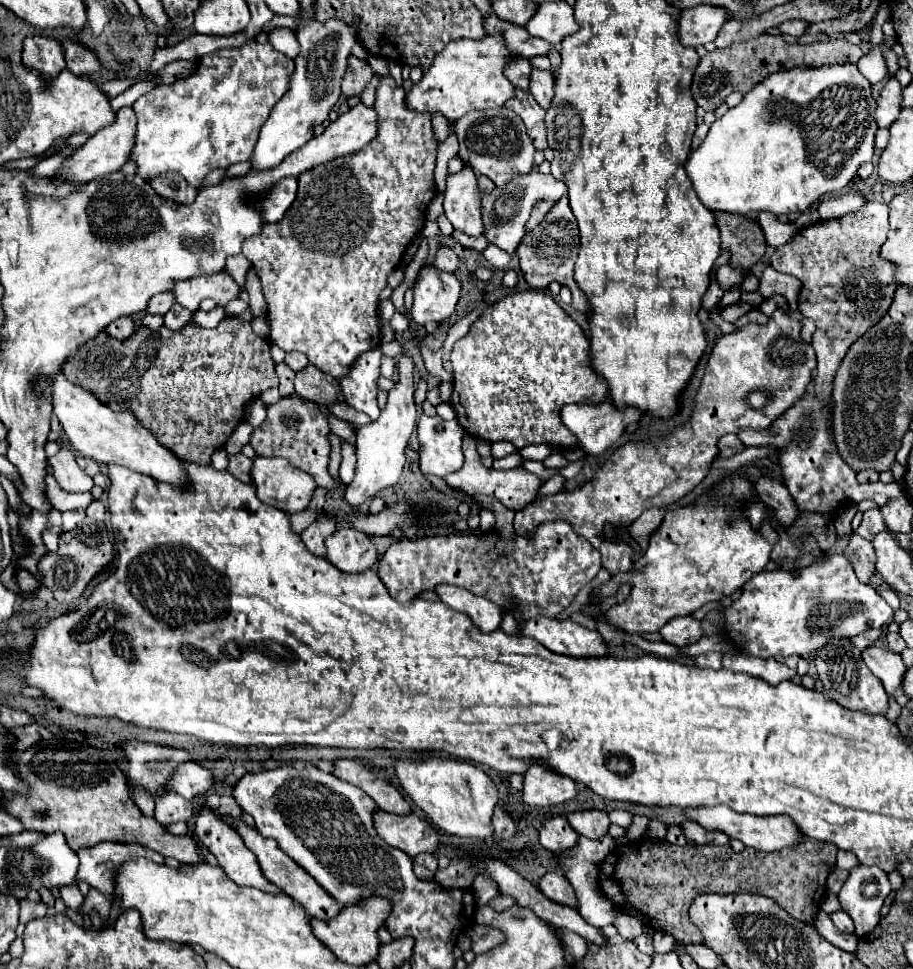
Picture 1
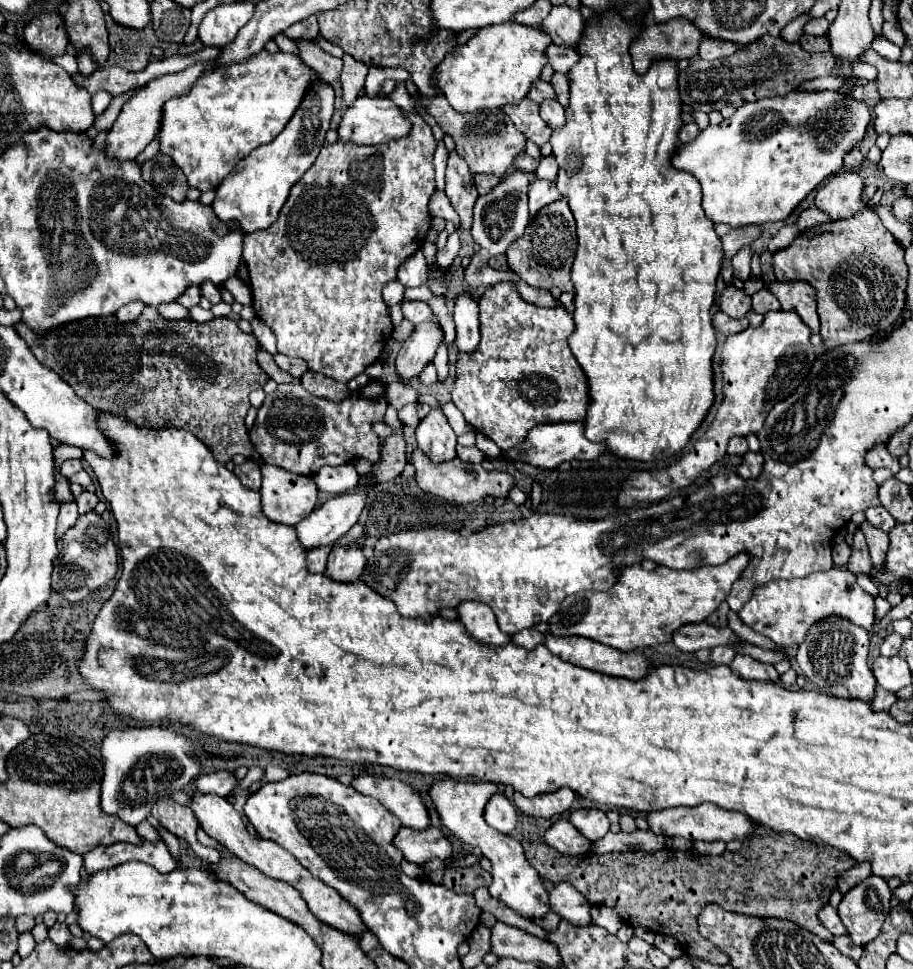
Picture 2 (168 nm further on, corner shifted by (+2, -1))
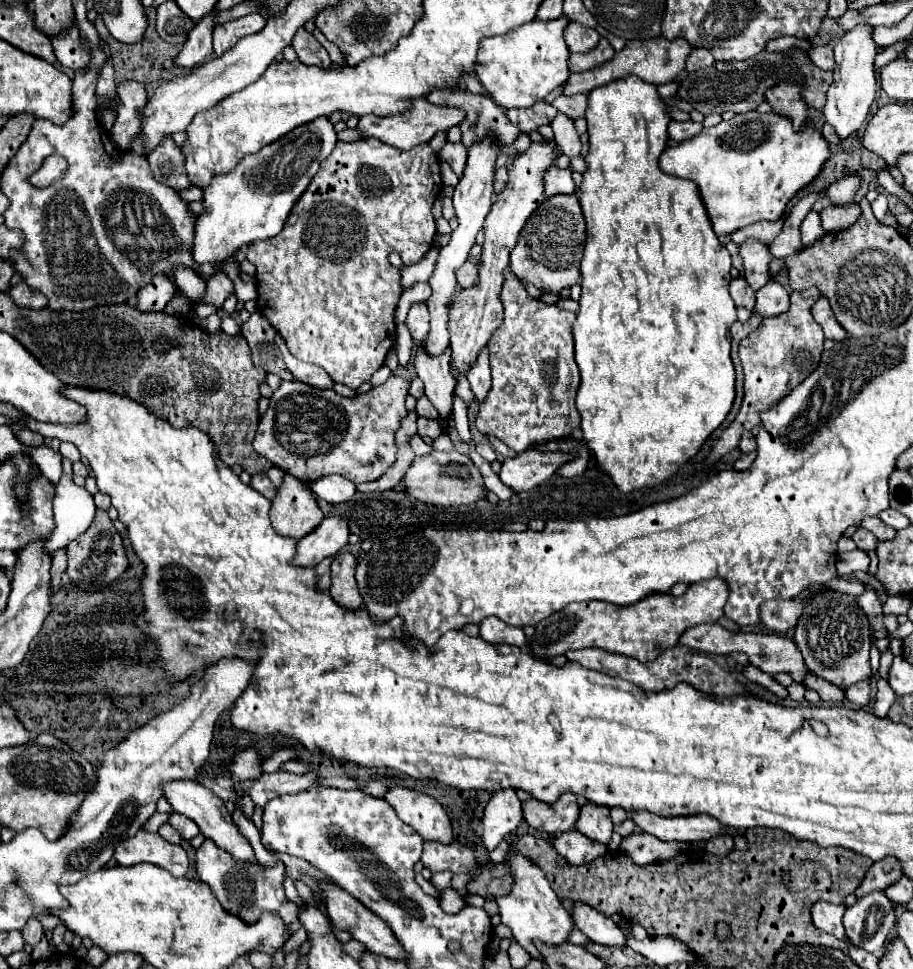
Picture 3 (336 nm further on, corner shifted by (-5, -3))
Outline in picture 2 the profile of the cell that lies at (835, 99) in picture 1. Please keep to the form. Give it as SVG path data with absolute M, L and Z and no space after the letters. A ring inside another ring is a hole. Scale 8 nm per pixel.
M791 91L783 97L773 97L773 99L759 99L755 103L745 103L743 107L739 107L735 111L735 115L731 119L723 119L719 125L709 125L707 129L703 129L693 141L677 147L677 151L673 153L673 167L679 169L679 171L687 171L691 173L703 187L703 209L705 209L705 215L717 225L717 223L725 223L725 225L731 225L731 227L743 227L743 225L751 225L751 223L757 223L757 225L763 225L763 223L769 223L769 221L783 221L789 217L789 213L829 175L833 173L839 173L841 167L843 167L843 155L853 147L857 145L863 137L865 137L865 129L871 121L871 113L869 113L869 107L861 101L855 101L855 99L849 99L845 95L839 95L837 91L819 91L819 93L801 93L801 91Z

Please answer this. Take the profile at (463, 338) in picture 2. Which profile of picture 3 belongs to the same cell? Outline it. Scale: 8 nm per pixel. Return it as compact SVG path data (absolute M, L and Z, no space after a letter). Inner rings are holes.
M486 347L478 353L478 357L474 359L474 365L470 365L468 381L472 385L476 399L482 401L486 397L486 393L490 391L490 363L488 363L488 349Z

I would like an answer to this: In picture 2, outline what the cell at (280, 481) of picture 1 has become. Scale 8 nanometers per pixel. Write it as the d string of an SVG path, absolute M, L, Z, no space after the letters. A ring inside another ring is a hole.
M261 465L263 473L263 487L261 487L261 503L263 503L263 513L267 519L275 523L285 523L285 525L297 525L301 519L305 519L317 503L317 487L313 483L313 477L305 475L295 475L289 473L281 467L275 465Z

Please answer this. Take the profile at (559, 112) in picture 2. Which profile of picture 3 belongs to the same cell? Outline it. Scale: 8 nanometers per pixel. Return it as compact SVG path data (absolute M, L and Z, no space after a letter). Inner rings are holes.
M558 113L552 119L550 127L554 129L554 139L562 147L564 155L568 155L572 159L572 171L584 173L586 161L580 159L580 147L582 147L582 143L580 143L580 137L578 137L576 129L574 129L572 119L566 117L566 115L562 115L562 113Z

